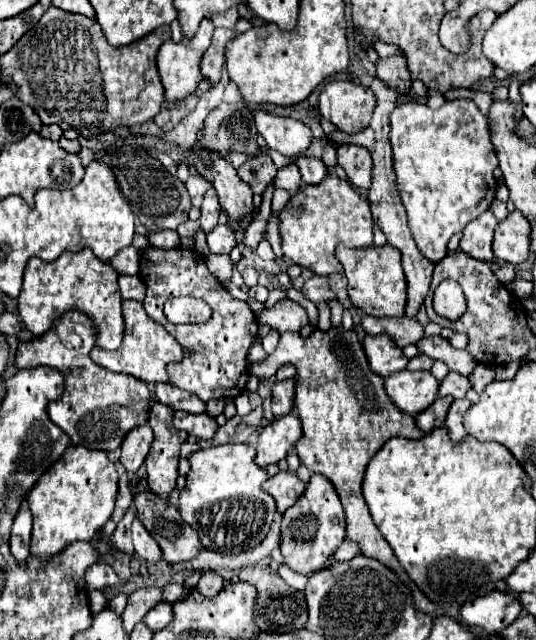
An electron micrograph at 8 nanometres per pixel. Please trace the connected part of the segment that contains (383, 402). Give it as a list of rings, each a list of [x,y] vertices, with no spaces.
[[[331,328],[327,332],[315,330],[309,338],[301,338],[299,334],[281,334],[277,350],[269,354],[261,364],[253,364],[253,374],[259,378],[271,376],[283,364],[297,366],[299,376],[295,388],[295,406],[301,418],[303,436],[297,442],[297,454],[311,472],[323,474],[335,486],[347,518],[347,538],[359,546],[363,556],[371,556],[397,572],[397,576],[409,586],[415,608],[427,614],[443,612],[459,620],[459,604],[435,604],[427,600],[411,582],[411,578],[401,570],[393,550],[373,522],[361,490],[369,460],[389,438],[419,438],[423,434],[417,428],[415,418],[401,412],[389,400],[383,388],[383,378],[371,372],[363,346],[353,332],[347,332],[343,328]]]

